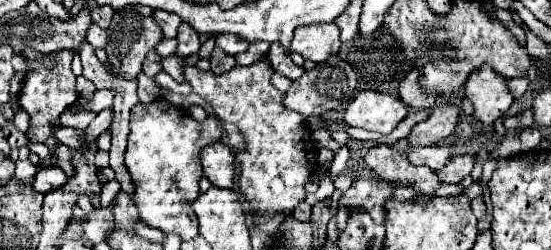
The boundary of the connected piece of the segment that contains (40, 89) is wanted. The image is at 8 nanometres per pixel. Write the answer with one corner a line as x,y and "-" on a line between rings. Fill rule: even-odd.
57,50
51,54
55,58
53,68
43,66
39,60
27,60
27,68
29,74
25,76
25,84
23,90
19,94
19,104
21,108
29,114
31,118
31,126
27,130
27,138
29,142
41,142
49,148
51,152
51,160
41,160
39,168
47,168
47,166
55,166
55,148
59,146
59,140
53,138
53,126
59,126
59,116
63,110
71,108
77,102
77,90
75,90
75,74
71,70
71,60
73,60
73,52
71,50

